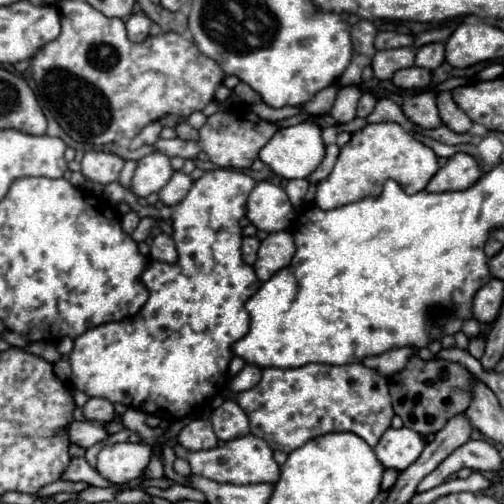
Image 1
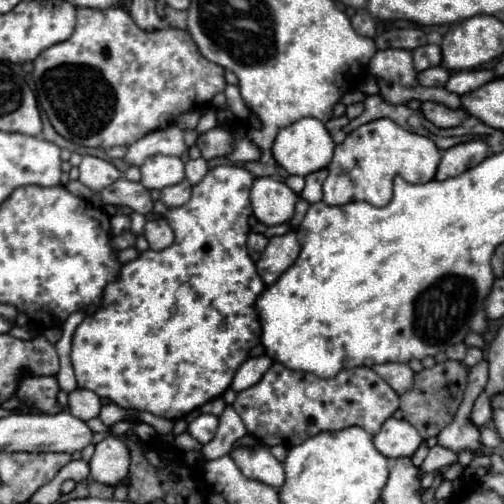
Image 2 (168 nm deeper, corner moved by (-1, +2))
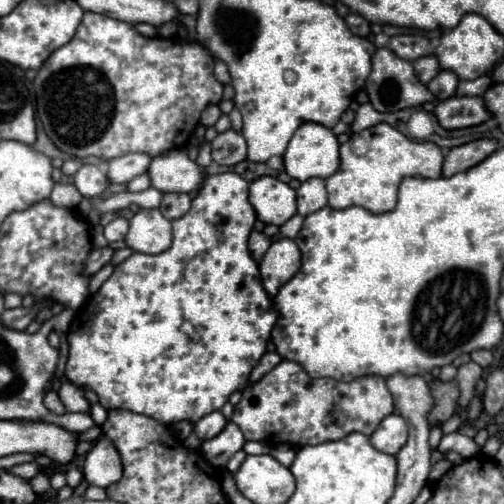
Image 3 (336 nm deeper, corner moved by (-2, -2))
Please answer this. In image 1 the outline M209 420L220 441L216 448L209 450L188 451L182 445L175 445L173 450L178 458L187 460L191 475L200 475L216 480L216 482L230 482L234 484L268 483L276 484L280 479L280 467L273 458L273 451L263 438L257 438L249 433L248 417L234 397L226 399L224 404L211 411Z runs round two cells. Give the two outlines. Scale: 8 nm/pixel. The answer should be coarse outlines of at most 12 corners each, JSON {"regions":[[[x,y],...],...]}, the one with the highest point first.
{"regions":[[[234,397],[209,420],[221,443],[250,431],[248,417]],[[251,433],[209,450],[173,447],[191,475],[276,484],[280,467]]]}

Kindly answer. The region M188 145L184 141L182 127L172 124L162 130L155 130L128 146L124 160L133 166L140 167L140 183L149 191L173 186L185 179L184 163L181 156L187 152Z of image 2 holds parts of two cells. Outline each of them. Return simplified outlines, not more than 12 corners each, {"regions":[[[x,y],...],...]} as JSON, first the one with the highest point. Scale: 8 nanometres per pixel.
{"regions":[[[172,124],[128,146],[124,160],[142,166],[150,156],[187,152],[182,127]],[[150,156],[140,166],[140,183],[161,191],[185,179],[178,156]]]}

